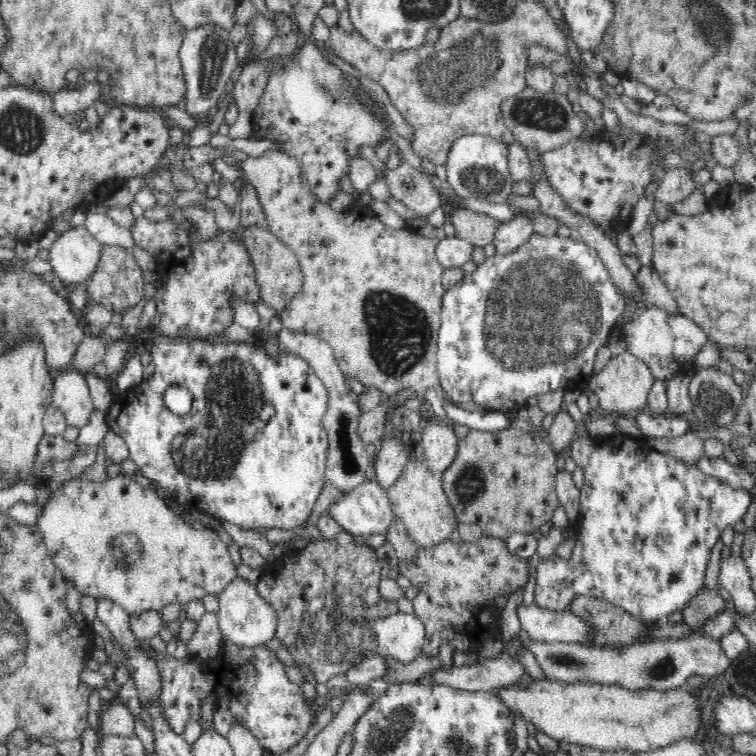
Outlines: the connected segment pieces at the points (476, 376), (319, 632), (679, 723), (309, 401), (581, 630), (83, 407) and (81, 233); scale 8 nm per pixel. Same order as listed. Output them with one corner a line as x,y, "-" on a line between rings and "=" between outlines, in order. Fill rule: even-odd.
533,232
526,244
519,245
514,252
504,254
496,252
494,256
486,258
486,262
480,263
472,274
464,275
462,282
458,282
443,293
439,310
437,370
442,390
445,394
449,394
453,404
473,402
478,406
486,407
488,412
493,411
505,415
526,406
527,400
535,395
554,392
559,387
562,390
580,389
594,375
595,356
598,355
600,348
607,344
607,338
614,329
616,320
619,320
621,314
625,312
624,297
614,287
614,281
596,250
573,236
560,238
556,234
546,237
=
342,530
328,542
325,539
311,541
298,550
298,556
292,556
294,562
286,557
282,562
276,562
274,582
283,582
283,588
274,586
270,592
260,592
275,610
274,636
283,642
296,662
309,667
320,687
324,687
333,676
344,675
349,668
368,658
368,654
380,650
380,646
376,646
375,632
370,624
388,616
388,604
384,604
384,598
378,592
383,564
374,549
366,543
355,544
352,536
352,533
-
292,570
302,570
302,574
324,572
324,588
306,590
290,585
=
554,679
534,680
526,687
513,685
497,690
497,696
501,696
512,714
521,714
522,718
535,728
540,728
544,734
554,740
566,740
566,742
585,744
592,748
628,748
630,752
648,752
662,748
672,743
682,741
682,736
694,736
700,726
702,710
698,700
684,692
684,690
626,690
622,686
606,684
586,683
562,683
=
164,338
164,342
148,343
146,350
152,355
152,362
156,367
156,372
154,372
152,377
122,394
121,398
115,403
108,421
110,430
124,439
129,450
129,458
138,467
140,475
150,479
156,487
162,487
168,493
168,496
177,501
181,506
195,508
202,514
204,519
211,521
226,520
243,529
260,531
270,528
288,530
296,528
296,526
305,522
312,512
312,508
314,508
322,488
328,482
325,476
328,439
327,432
322,426
322,420
326,414
326,408
329,407
329,392
308,363
301,357
285,351
282,351
277,357
270,357
264,348
256,348
250,342
228,342
227,344
216,344
214,342
214,344
206,344
206,342
202,342
202,338
-
252,366
258,370
260,384
262,384
268,400
272,402
272,406
262,396
262,388
258,384
258,378
256,378
256,372
252,370
-
171,387
186,388
190,391
190,394
193,394
193,408
188,415
180,417
166,408
164,393
=
532,603
529,607
520,604
516,613
521,629
529,634
531,640
545,643
552,641
580,643
591,633
588,627
568,610
554,612
=
60,372
53,377
53,404
64,413
68,426
82,428
95,412
86,382
86,374
=
84,225
59,233
49,250
51,270
69,286
84,286
99,263
102,244

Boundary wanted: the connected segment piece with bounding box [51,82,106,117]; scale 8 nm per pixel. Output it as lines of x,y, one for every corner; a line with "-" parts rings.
87,83
80,89
72,86
56,91
51,94
53,97
53,108
56,109
58,116
70,116
78,111
84,111
89,106
94,106
102,96
106,99
106,94
102,93
98,83

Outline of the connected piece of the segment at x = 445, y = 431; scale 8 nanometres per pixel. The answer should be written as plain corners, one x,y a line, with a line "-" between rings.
438,420
427,421
421,427
419,440
428,469
439,476
446,472
457,455
459,438
454,430

